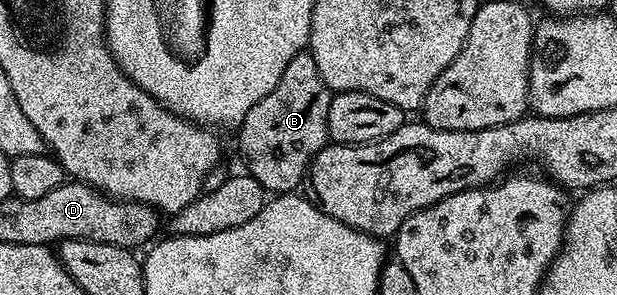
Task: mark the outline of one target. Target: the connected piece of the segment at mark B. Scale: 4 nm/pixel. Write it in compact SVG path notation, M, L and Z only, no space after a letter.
M303 52L297 54L292 60L288 60L288 64L284 68L282 78L276 84L276 88L272 88L272 92L268 92L268 96L264 96L256 104L252 104L252 108L248 108L248 112L242 117L238 130L238 146L242 149L242 158L246 161L245 169L258 181L260 185L268 192L273 192L275 195L288 194L299 189L298 185L303 185L304 179L307 177L310 162L313 158L322 151L323 146L327 145L328 135L326 133L326 117L328 116L328 108L332 91L328 84L324 84L324 76L320 76L320 68L316 66L316 60L310 53Z

